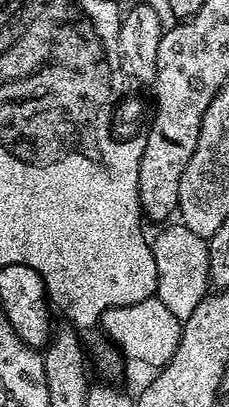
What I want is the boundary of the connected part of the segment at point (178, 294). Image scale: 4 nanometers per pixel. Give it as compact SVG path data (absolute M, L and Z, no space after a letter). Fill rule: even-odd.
M168 223L155 238L151 238L150 244L154 263L158 267L158 287L156 296L170 311L170 315L177 317L181 323L194 315L194 307L202 303L204 297L209 296L210 282L208 280L208 268L210 267L210 255L208 254L208 242L205 238L194 235L182 223Z

